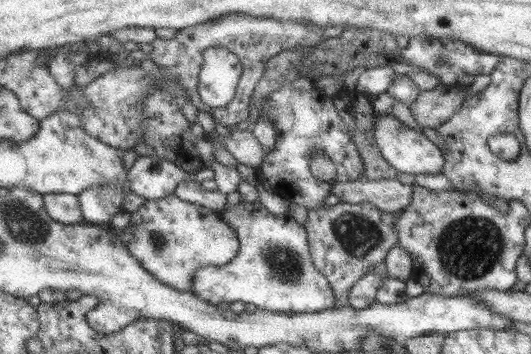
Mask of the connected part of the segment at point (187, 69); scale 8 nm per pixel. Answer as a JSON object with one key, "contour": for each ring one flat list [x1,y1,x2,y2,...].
{"contour":[[223,17,221,21,211,21,209,25,183,29,174,39,159,39,153,43,141,43,139,49,148,53,167,72,177,78,182,85,190,90,192,102,199,110,209,111,211,107,203,100,201,94,202,71,205,66,205,50,209,48,229,48,240,58,243,65,243,75,240,77,239,89,235,99,231,101,226,110,217,110,213,115,220,116,220,123,227,127,235,127,241,121,248,121,246,107,250,103,258,81,268,75,269,59,285,50,293,50,297,46,313,47,327,39,323,35,325,28,312,24,287,23,279,19,263,19,263,17]]}

